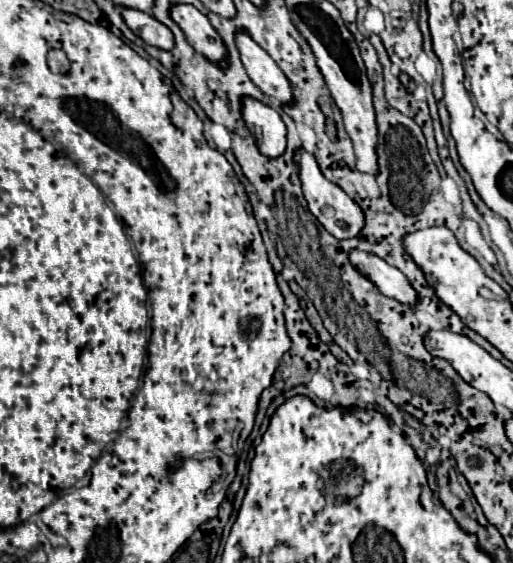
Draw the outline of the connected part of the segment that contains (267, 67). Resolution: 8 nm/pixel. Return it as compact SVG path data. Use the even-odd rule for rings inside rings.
M236 33L234 43L240 51L240 59L250 81L266 95L276 97L280 103L292 101L288 79L284 77L280 67L272 61L272 57L246 33Z

